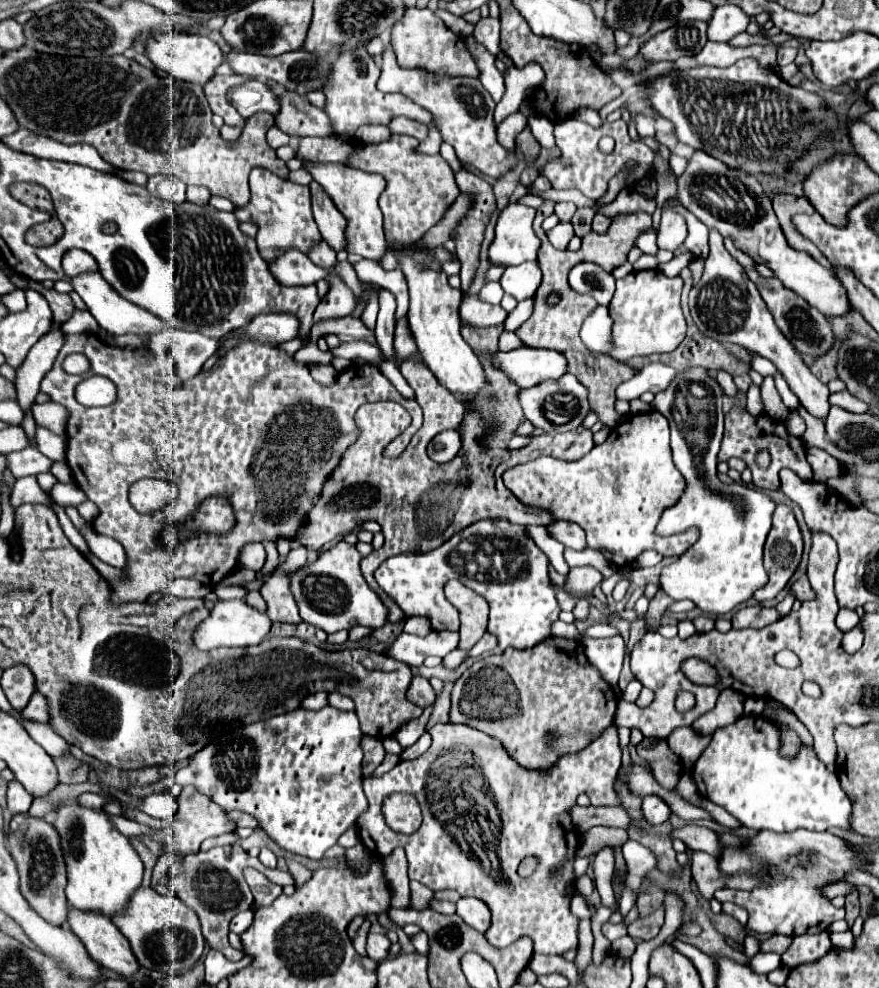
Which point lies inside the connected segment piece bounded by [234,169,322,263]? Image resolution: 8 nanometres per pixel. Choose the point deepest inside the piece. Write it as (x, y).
(281, 209)

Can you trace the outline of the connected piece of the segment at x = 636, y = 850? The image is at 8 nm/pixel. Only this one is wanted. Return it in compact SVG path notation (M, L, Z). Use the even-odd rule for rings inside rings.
M626 841L622 845L622 853L628 865L628 877L626 877L626 885L632 889L638 889L644 881L644 877L656 867L656 857L650 849L642 847L636 841Z

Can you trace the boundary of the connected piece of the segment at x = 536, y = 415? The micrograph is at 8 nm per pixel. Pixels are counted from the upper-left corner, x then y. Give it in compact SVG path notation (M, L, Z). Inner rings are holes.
M570 373L558 381L544 381L536 387L522 389L520 391L520 403L522 403L526 419L532 421L534 427L544 429L548 433L576 431L582 425L582 421L586 419L586 415L590 413L588 389L584 389L584 385L580 385L580 381L576 377L572 377Z

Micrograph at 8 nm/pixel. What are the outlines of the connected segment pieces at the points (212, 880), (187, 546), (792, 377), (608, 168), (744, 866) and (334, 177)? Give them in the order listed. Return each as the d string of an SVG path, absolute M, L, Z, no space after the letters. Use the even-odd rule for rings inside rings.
M226 845L226 847L214 847L210 851L198 851L192 855L182 857L176 865L172 865L170 869L170 889L172 893L188 907L192 907L196 911L196 915L200 917L202 923L202 935L208 943L210 949L220 951L226 955L226 959L230 961L240 961L244 957L244 953L240 949L230 947L228 943L228 925L230 919L252 907L254 899L250 893L248 883L244 881L244 869L246 867L254 867L260 873L264 873L272 883L278 883L282 887L286 885L294 885L294 877L288 871L280 871L280 869L268 869L260 863L258 857L250 857L242 847L238 845Z
M92 333L66 335L66 343L64 343L64 347L60 349L60 353L58 353L58 357L56 357L56 361L54 361L54 367L44 375L42 385L40 385L40 391L48 393L48 395L52 397L52 401L64 405L64 407L70 411L68 429L66 429L66 439L68 439L66 461L68 461L68 465L70 465L70 469L72 469L72 477L74 477L74 481L78 483L78 487L80 487L80 489L86 493L86 497L88 497L92 503L96 503L96 507L98 507L98 515L96 515L96 519L92 521L92 529L94 529L98 535L106 535L106 537L116 539L116 541L124 547L124 551L126 551L128 567L126 567L124 571L126 571L128 579L126 579L126 581L110 581L110 587L112 587L112 603L120 605L120 603L130 603L130 601L146 601L152 593L164 591L164 589L170 585L170 581L172 581L172 579L178 579L178 577L190 577L190 579L200 581L202 585L214 587L214 585L218 585L226 575L230 575L232 571L236 571L236 567L240 565L240 551L242 551L244 545L248 545L248 543L262 543L262 541L272 541L272 543L276 543L276 541L282 539L282 537L288 539L290 543L296 541L298 529L302 529L302 527L304 527L304 521L308 521L308 509L316 503L318 493L322 493L324 481L328 481L328 473L332 473L332 469L336 467L336 461L340 459L340 453L344 453L344 449L346 449L352 441L356 441L356 437L359 435L357 425L354 423L354 415L356 415L356 411L358 411L360 405L370 403L370 401L396 401L396 403L400 403L400 405L410 413L412 423L408 425L408 429L406 429L404 433L400 433L400 435L384 449L384 455L386 455L386 457L398 459L398 457L402 455L402 451L408 447L412 435L414 435L414 433L420 429L420 425L422 425L422 409L420 409L420 405L418 405L416 401L406 401L406 399L392 387L392 383L390 383L386 377L380 377L380 375L382 375L382 373L380 373L380 369L378 369L376 365L370 365L370 363L364 363L364 365L350 365L346 371L342 371L342 373L338 375L338 379L336 379L334 385L324 387L324 385L316 383L316 381L310 377L308 367L306 367L304 363L298 363L290 353L286 353L286 351L282 351L282 349L278 349L278 347L270 347L270 345L240 343L240 345L236 345L236 349L230 349L230 351L228 351L212 369L200 371L196 377L192 377L192 381L186 383L186 381L180 381L180 379L176 377L176 365L172 365L172 357L156 357L156 355L154 355L150 349L146 349L146 347L140 347L140 349L134 349L134 351L130 351L130 349L120 349L120 347L112 347L112 345L106 345L106 343L98 341L98 337L92 335ZM70 353L82 353L82 355L86 355L88 361L90 361L90 371L84 373L84 375L68 375L68 373L62 369L62 361L64 361L66 355L70 355ZM90 375L104 375L104 377L108 377L108 379L116 385L118 397L116 397L116 401L114 401L112 405L108 405L108 407L84 407L84 405L80 405L80 403L76 401L76 397L74 397L76 385L78 385L82 379L90 377ZM144 477L170 481L170 483L174 485L174 489L176 489L174 503L170 503L168 507L164 507L164 509L158 511L156 515L142 515L142 513L138 513L138 511L130 505L130 501L128 501L128 489L130 489L130 485L132 485L134 481L138 481L138 479L144 479ZM216 493L222 495L222 497L226 497L226 499L230 499L232 505L234 505L234 509L236 509L238 525L234 527L234 531L232 531L230 535L200 535L200 537L194 535L192 541L186 541L184 545L178 545L176 551L172 551L172 553L168 551L168 553L166 553L166 549L158 545L158 539L156 539L156 537L158 537L168 525L172 525L174 521L180 521L180 523L182 523L182 521L186 519L188 513L194 513L194 511L196 511L196 507L198 507L198 503L200 503L202 499L206 499L206 497L210 497L210 495L216 495Z
M710 231L710 257L706 259L702 279L690 291L688 305L696 327L704 335L722 343L738 343L770 359L778 367L778 371L786 377L790 389L798 395L802 407L812 417L818 417L822 421L828 417L830 393L826 383L818 381L810 373L800 353L796 353L796 349L792 349L792 343L780 333L780 329L776 329L776 323L772 321L772 313L768 313L768 307L764 305L764 299L760 297L756 285L748 279L748 275L744 273L744 267L740 267L734 261L734 257L724 249L722 235L716 231Z
M568 119L556 125L554 129L554 137L556 137L556 145L562 153L560 159L552 159L546 167L544 167L544 177L548 177L554 185L554 189L580 189L584 195L592 195L592 199L598 199L606 193L610 179L628 163L628 161L636 161L638 169L632 173L630 177L630 187L652 173L652 161L654 161L654 153L650 147L646 147L644 143L632 141L628 135L628 127L624 119L618 121L606 121L600 129L590 127L588 123L576 121L576 119ZM608 135L616 141L616 147L612 153L600 153L598 141Z
M794 829L788 833L772 833L760 831L752 841L742 841L730 833L720 835L726 851L720 857L720 869L724 873L736 871L770 871L778 881L774 885L756 887L751 891L732 891L732 889L718 889L714 893L716 901L732 901L744 907L750 915L748 929L764 935L804 935L804 933L820 933L826 931L832 921L845 918L845 908L835 907L826 897L820 895L820 887L832 881L842 879L844 869L852 869L852 859L860 857L854 853L848 843L840 841L828 831L808 831L808 829Z
M302 161L302 165L308 169L312 179L330 195L336 209L346 217L348 221L348 253L358 253L366 259L380 261L386 255L386 241L384 241L384 229L382 229L382 211L378 207L378 197L386 187L386 181L382 175L364 173L360 169L354 169L344 163L310 163Z

